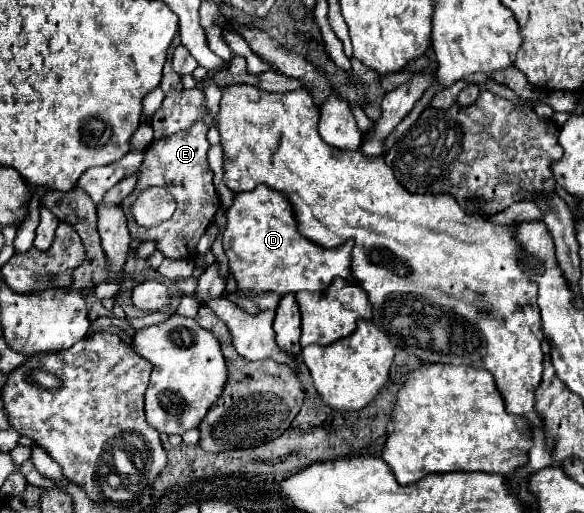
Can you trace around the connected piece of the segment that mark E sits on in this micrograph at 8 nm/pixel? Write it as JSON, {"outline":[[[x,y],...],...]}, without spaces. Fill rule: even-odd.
{"outline":[[[197,123],[187,133],[175,133],[165,139],[153,141],[145,151],[145,165],[141,165],[141,173],[137,179],[137,185],[133,193],[121,203],[125,215],[127,215],[127,227],[133,239],[137,241],[153,241],[157,251],[165,255],[165,259],[195,259],[197,257],[197,241],[205,233],[205,229],[213,223],[213,217],[217,209],[221,207],[219,195],[213,187],[213,171],[207,163],[207,129],[205,125]],[[147,187],[165,187],[177,201],[177,211],[173,217],[157,227],[145,229],[139,227],[131,213],[131,203],[137,199],[137,193],[141,193]]]}

